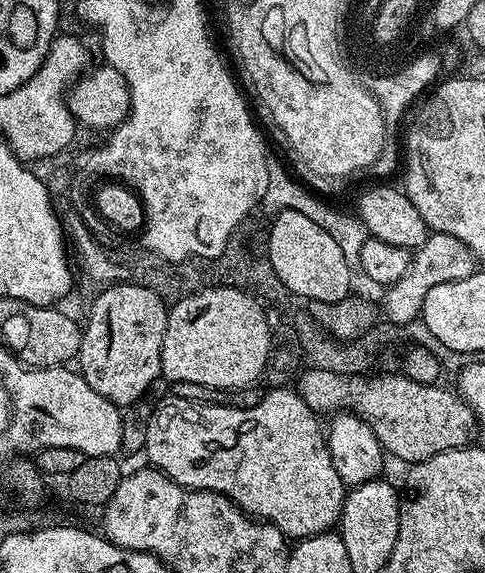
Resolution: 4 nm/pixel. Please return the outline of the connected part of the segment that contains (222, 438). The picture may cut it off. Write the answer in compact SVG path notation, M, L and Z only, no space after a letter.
M293 388L274 389L271 393L266 393L262 401L255 405L250 405L247 409L237 409L234 405L201 405L198 401L189 401L186 397L170 397L166 402L159 404L150 416L150 421L146 425L146 436L144 438L144 457L147 457L149 464L160 470L164 476L171 481L181 485L184 489L203 489L224 495L228 500L234 502L243 513L250 514L251 517L267 521L270 525L275 525L287 539L301 539L304 537L315 537L318 533L329 533L341 522L342 508L346 502L348 486L342 482L340 475L336 475L336 467L332 467L330 452L326 446L324 429L318 426L319 418L304 403L304 399Z

